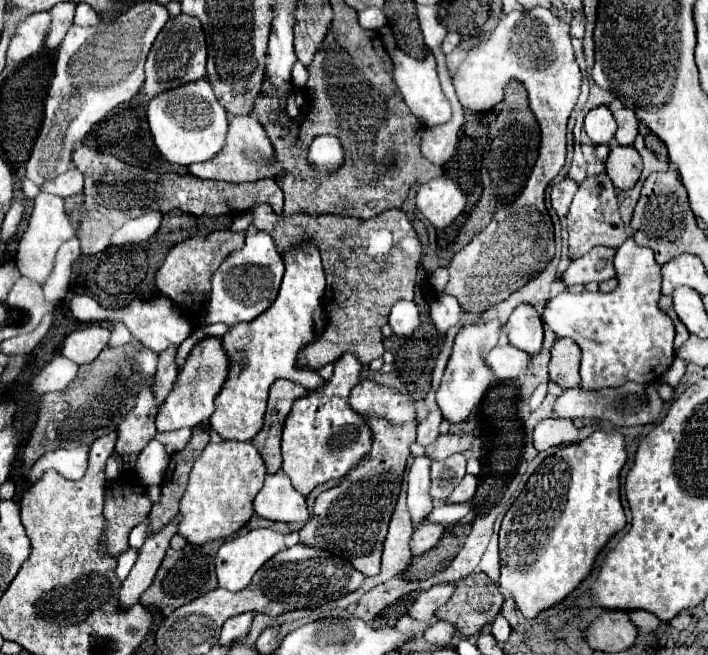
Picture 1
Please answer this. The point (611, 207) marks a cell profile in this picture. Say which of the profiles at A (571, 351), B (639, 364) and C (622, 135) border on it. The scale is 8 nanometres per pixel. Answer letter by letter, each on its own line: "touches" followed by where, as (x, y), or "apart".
A: apart
B: touches (623, 241)
C: apart

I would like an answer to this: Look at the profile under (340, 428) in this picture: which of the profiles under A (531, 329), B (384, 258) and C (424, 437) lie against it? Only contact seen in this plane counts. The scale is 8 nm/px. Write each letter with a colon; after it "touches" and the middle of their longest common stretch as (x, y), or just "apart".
A: apart
B: touches (352, 355)
C: apart

